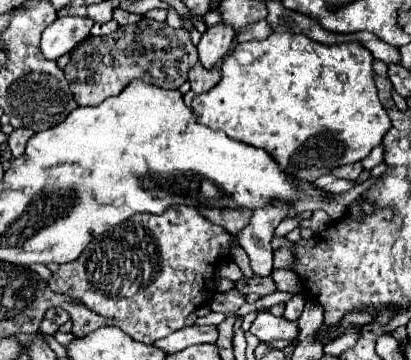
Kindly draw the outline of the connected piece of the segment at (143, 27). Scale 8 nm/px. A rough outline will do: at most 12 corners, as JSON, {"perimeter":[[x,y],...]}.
{"perimeter":[[140,20],[90,36],[64,68],[78,106],[132,80],[178,90],[190,32]]}

